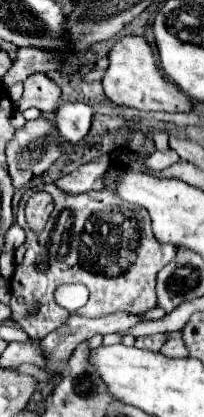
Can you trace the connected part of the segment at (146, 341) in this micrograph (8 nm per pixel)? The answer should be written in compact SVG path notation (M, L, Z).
M168 334L140 336L140 338L136 338L136 348L144 348L144 350L152 350L152 352L160 352L160 348L164 346L166 340L168 340Z

